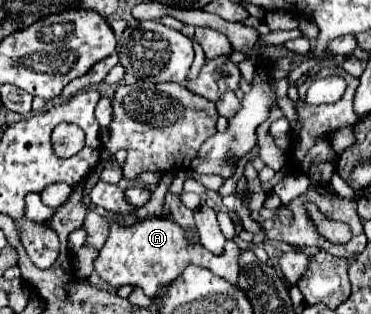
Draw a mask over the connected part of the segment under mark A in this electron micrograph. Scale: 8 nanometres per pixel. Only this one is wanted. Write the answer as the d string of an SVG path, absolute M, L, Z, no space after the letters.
M107 216L109 222L109 238L105 246L99 250L99 256L93 260L95 272L113 288L123 284L143 288L145 296L155 296L157 286L165 286L173 282L189 264L209 268L215 276L237 286L239 280L239 246L235 242L225 244L225 252L221 256L205 250L201 242L189 242L185 228L169 218L137 218L135 224L123 226L115 220L115 216Z

